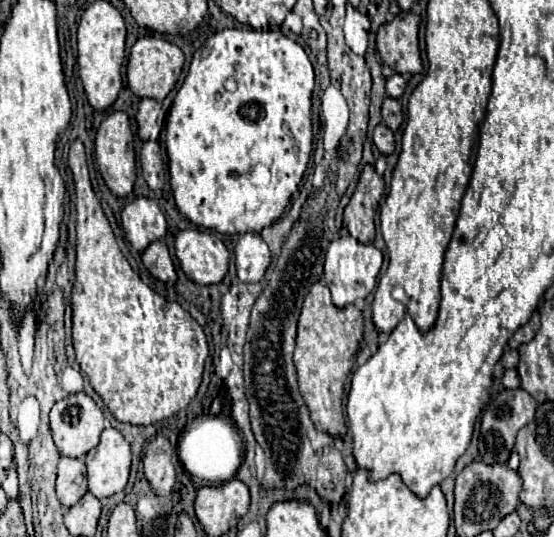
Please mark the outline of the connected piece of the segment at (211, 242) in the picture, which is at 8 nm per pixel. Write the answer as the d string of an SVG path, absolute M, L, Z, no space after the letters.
M185 229L177 233L175 255L183 273L199 283L219 283L229 267L229 251L223 241L205 229Z

